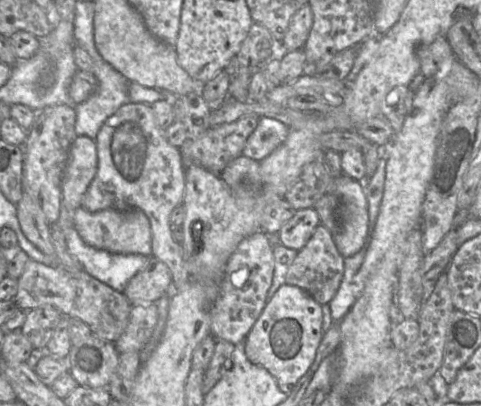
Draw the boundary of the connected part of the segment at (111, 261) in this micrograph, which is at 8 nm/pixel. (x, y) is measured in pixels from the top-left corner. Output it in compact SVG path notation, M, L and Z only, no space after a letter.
M62 199L59 218L55 224L64 233L68 251L78 260L84 271L112 289L123 293L129 280L148 264L153 257L152 254L150 256L141 254L116 254L90 246L82 240L74 228L72 214L72 211L68 211Z

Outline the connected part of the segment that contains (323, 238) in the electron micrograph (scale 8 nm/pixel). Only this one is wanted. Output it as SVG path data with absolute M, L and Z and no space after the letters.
M320 223L307 244L298 251L287 271L285 282L300 287L320 305L329 304L342 281L344 259L336 248L333 234Z

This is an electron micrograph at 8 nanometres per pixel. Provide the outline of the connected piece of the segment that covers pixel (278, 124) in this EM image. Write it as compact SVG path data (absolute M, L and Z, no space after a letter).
M259 117L256 129L246 140L242 155L260 162L285 141L288 133L289 127L281 121Z

